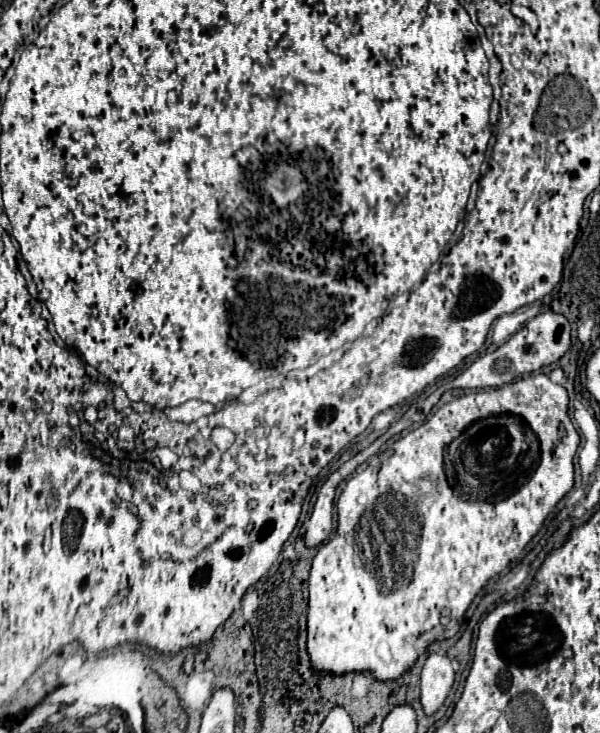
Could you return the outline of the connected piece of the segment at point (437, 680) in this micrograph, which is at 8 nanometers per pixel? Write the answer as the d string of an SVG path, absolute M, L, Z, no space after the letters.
M430 654L420 676L420 702L426 716L438 712L454 684L454 668L444 654Z

